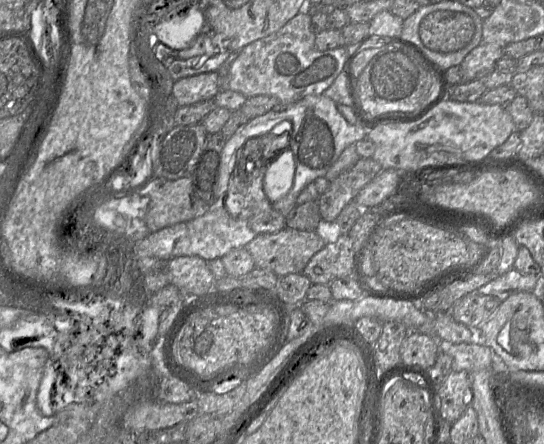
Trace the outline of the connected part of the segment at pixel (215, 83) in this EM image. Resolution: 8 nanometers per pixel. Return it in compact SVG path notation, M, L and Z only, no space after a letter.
M205 72L174 81L173 96L178 106L214 99L220 91L218 72Z

